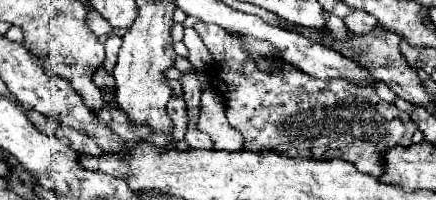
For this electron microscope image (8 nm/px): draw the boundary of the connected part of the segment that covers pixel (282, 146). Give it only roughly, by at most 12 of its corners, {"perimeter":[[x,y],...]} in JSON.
{"perimeter":[[193,26],[245,150],[343,158],[379,176],[407,112]]}

